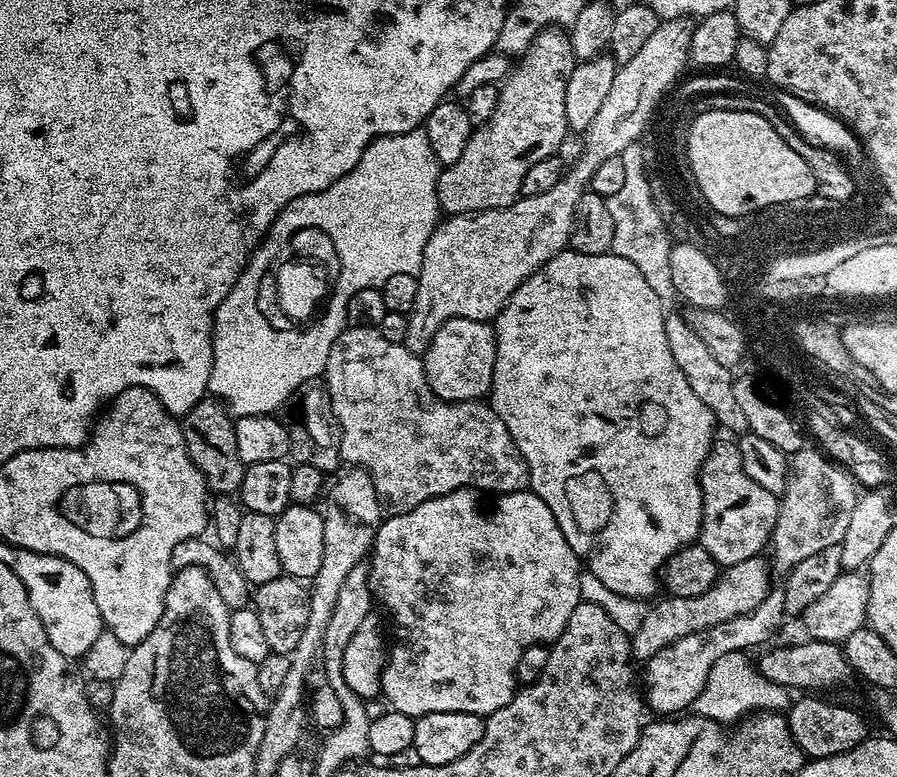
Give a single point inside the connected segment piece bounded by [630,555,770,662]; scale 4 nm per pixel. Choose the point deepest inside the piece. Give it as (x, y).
(737, 589)

